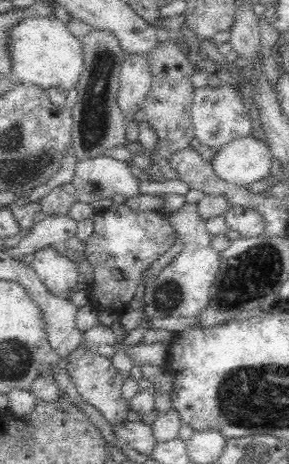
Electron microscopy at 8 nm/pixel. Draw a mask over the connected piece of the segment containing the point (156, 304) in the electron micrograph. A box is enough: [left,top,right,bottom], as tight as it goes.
[144,203,221,319]

